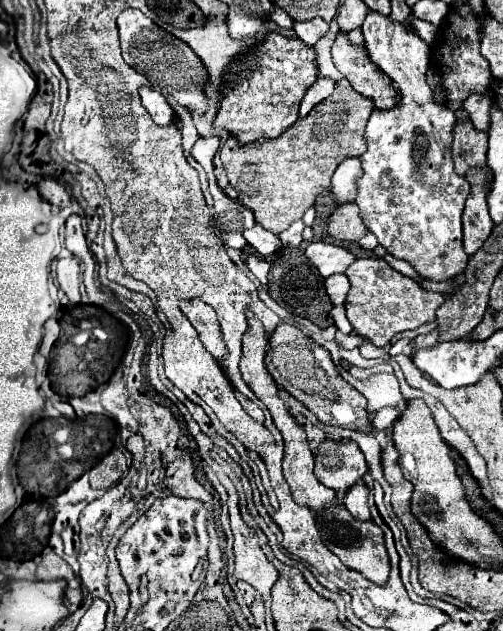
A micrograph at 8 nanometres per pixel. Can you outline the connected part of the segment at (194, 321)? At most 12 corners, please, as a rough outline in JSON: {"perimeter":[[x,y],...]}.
{"perimeter":[[199,299],[179,307],[223,367],[229,357],[215,311]]}

